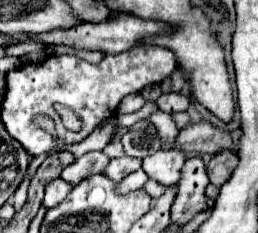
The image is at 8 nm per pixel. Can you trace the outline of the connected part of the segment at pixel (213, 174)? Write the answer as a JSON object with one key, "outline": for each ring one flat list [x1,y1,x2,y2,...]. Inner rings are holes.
{"outline":[[234,151,216,153,206,167,210,183,214,187,222,187,230,179,230,173,236,169,236,165,238,165,238,155]]}

